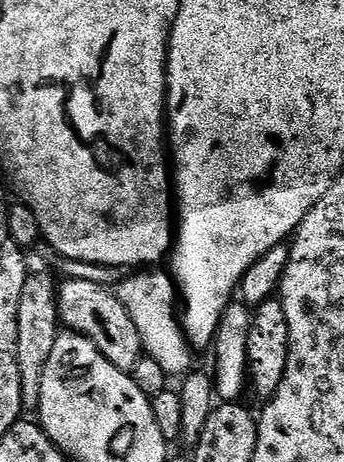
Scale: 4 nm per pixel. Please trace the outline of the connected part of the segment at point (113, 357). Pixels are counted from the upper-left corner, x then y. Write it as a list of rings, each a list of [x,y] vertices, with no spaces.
[[[73,278],[70,282],[60,283],[57,296],[57,309],[60,321],[65,321],[70,331],[75,334],[84,334],[99,348],[99,352],[115,368],[129,372],[140,358],[143,358],[139,328],[131,320],[131,312],[123,308],[112,289],[100,286],[89,278]]]

